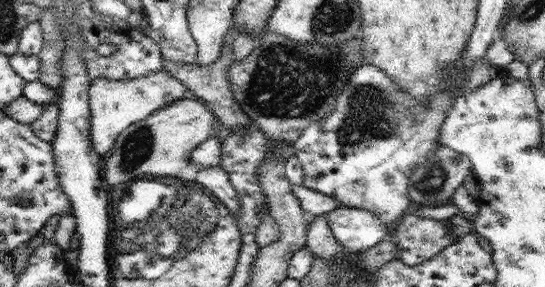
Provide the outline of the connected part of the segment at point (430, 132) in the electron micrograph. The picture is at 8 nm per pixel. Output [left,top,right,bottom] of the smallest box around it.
[293,64,454,237]

